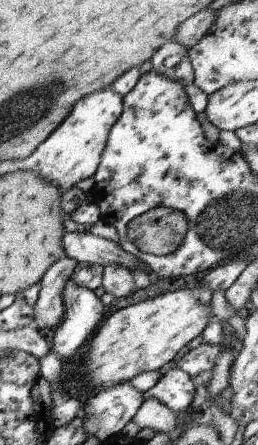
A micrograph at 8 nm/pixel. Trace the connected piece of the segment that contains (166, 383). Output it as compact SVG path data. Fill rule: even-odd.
M178 367L162 369L156 384L142 393L142 403L148 399L158 399L174 413L186 411L197 399L192 378Z

